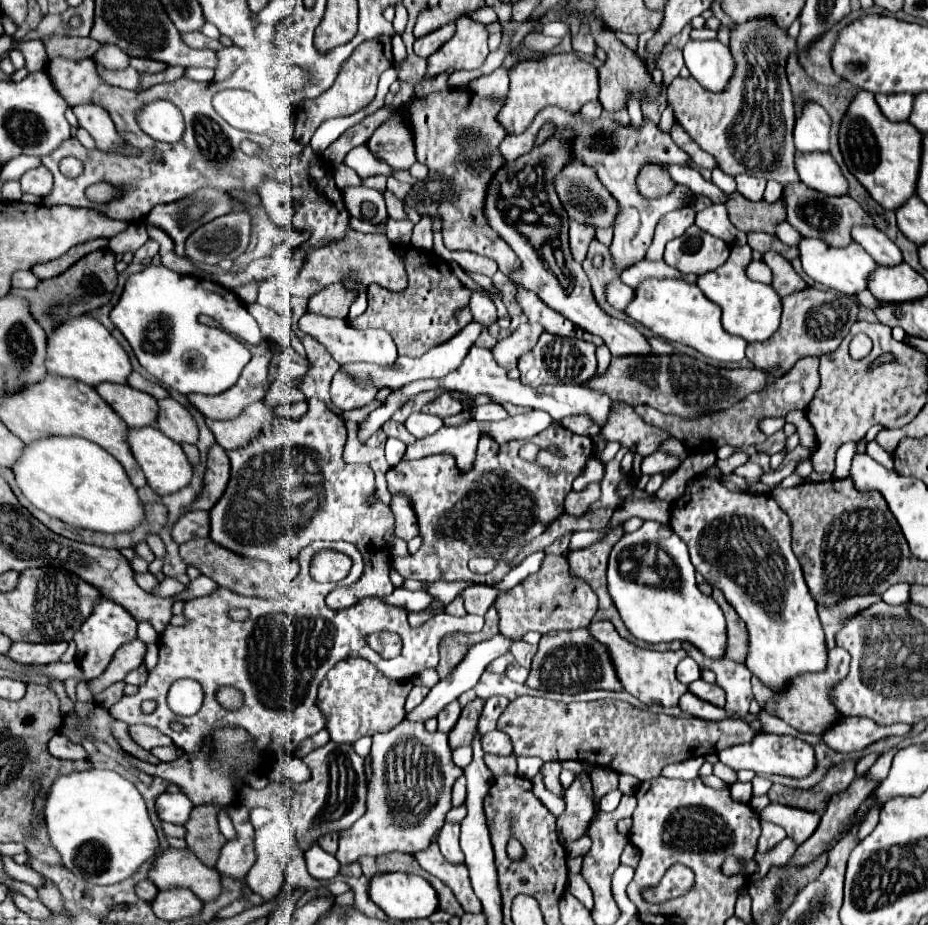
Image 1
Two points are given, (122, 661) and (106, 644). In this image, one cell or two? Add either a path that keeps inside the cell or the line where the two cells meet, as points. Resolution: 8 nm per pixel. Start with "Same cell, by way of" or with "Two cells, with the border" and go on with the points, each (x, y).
Two cells, with the border (87, 681), (97, 679), (107, 669), (115, 652), (121, 649), (121, 646), (137, 639)

